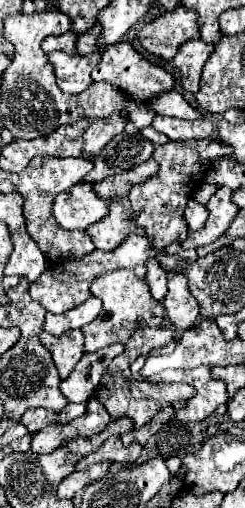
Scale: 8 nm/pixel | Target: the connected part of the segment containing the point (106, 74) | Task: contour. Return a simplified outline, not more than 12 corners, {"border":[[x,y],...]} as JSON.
{"border":[[129,43],[107,45],[93,81],[109,81],[137,103],[175,79]]}

